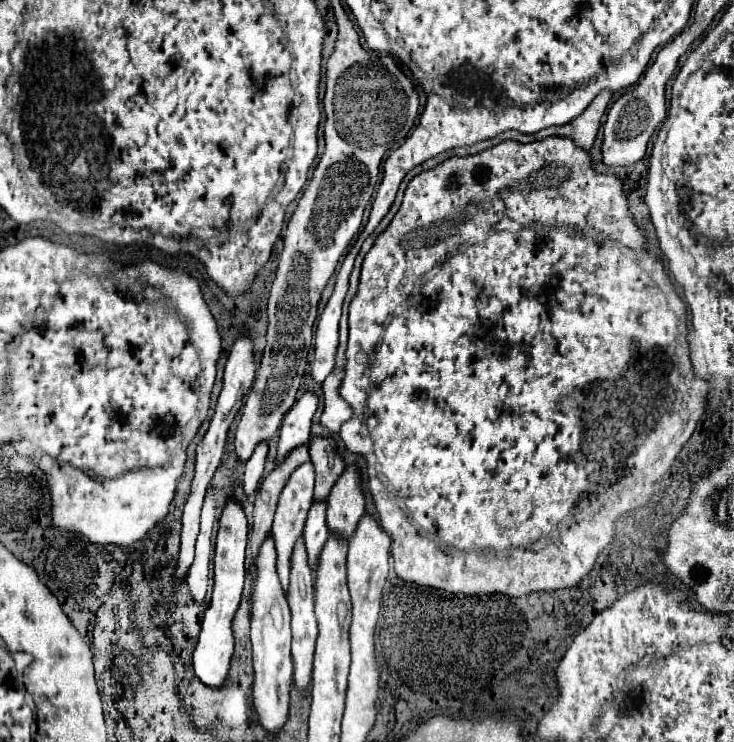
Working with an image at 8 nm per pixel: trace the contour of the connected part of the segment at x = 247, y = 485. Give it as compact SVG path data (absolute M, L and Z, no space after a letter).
M262 443L258 445L258 449L254 451L254 455L250 457L250 461L246 463L246 471L244 471L244 495L250 497L256 493L258 489L258 481L262 477L262 471L264 471L264 461L266 461L266 453L268 453L268 445Z

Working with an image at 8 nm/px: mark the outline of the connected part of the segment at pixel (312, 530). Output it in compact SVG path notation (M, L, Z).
M314 501L312 509L308 511L308 521L304 527L304 543L306 543L306 553L308 553L308 565L312 571L316 571L318 557L330 537L330 531L326 527L326 505L320 501Z

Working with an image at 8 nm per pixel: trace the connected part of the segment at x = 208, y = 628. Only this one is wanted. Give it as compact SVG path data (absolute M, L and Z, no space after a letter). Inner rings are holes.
M228 501L220 529L216 537L216 555L214 555L214 593L212 601L202 617L202 629L198 637L198 645L194 649L194 671L198 679L208 687L222 687L230 669L230 659L234 653L234 633L232 633L232 619L240 603L242 587L244 587L244 549L246 549L246 515L244 509L236 501Z

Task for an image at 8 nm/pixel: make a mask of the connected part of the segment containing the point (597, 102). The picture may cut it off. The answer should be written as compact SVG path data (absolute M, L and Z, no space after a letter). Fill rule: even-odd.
M608 89L602 91L586 107L586 113L582 113L582 117L576 117L574 121L570 121L570 125L546 127L546 129L542 129L538 133L532 133L532 135L522 135L518 131L504 131L504 133L496 135L492 141L494 141L494 145L500 143L500 141L504 141L504 139L514 139L514 141L520 141L520 143L530 143L530 141L536 141L536 139L560 135L560 137L574 139L574 143L580 145L582 149L590 149L592 143L594 143L594 139L596 139L596 135L598 135L598 129L600 129L600 123L602 123L602 115L608 109L610 99L612 99L612 93Z

